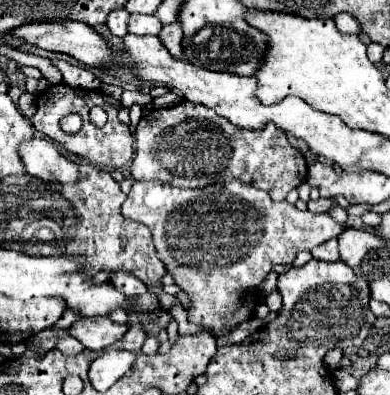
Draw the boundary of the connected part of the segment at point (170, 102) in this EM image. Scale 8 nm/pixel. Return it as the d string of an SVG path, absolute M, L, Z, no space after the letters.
M169 91L165 95L153 100L155 108L172 107L181 102L181 98L175 93Z

